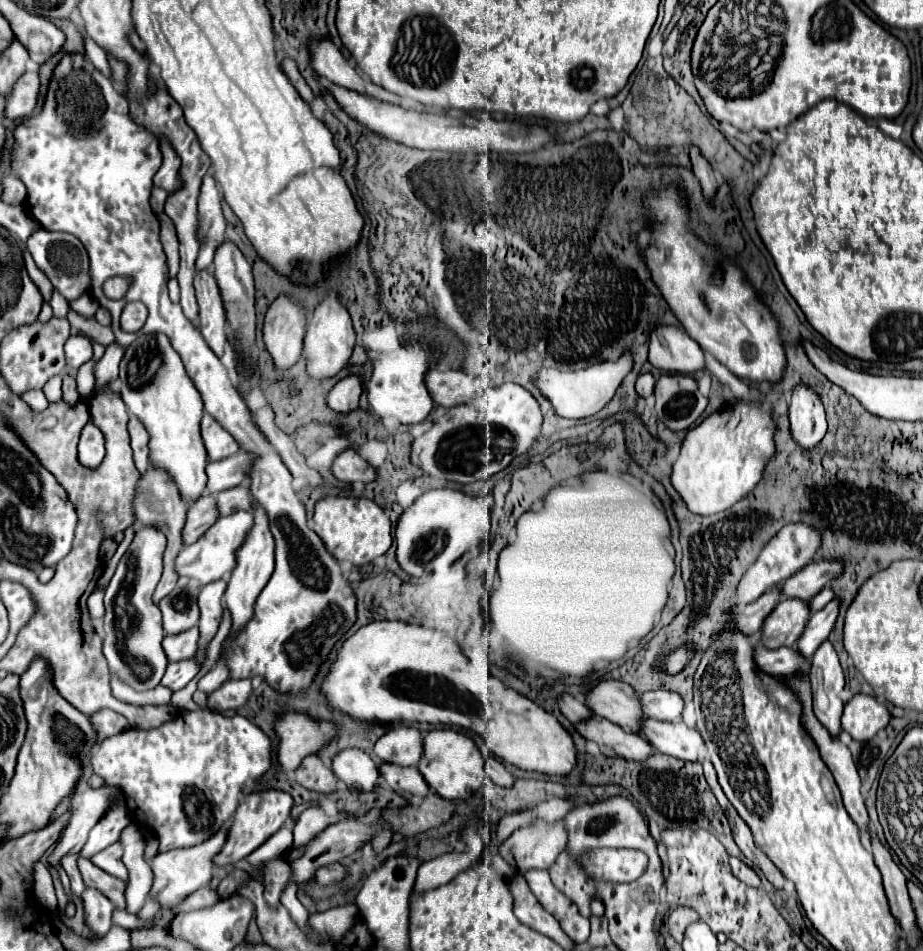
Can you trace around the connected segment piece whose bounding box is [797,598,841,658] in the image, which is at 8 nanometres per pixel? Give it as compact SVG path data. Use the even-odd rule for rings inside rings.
M833 598L823 610L811 614L807 632L803 632L803 636L797 644L799 652L803 652L803 656L811 658L815 654L815 650L827 640L827 636L831 634L835 622L837 622L839 608L841 608L841 598Z

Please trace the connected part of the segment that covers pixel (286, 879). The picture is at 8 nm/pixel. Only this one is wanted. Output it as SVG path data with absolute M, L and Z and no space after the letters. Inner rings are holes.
M271 860L265 864L263 870L265 870L265 900L269 902L269 906L277 906L279 896L285 890L283 886L293 882L291 868L283 860Z

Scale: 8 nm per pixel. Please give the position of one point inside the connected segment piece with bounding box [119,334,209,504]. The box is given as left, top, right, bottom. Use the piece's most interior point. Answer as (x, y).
(152, 381)

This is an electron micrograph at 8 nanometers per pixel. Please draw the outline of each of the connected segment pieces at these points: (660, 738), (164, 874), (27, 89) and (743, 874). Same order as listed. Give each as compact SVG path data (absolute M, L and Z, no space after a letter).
M645 718L643 732L657 752L685 762L701 762L703 738L685 722L661 722L655 718Z
M225 828L219 830L211 840L199 844L197 848L179 848L179 850L169 850L169 852L161 852L151 860L151 870L153 870L153 886L149 896L155 898L161 906L161 914L159 916L173 916L175 908L195 890L199 890L201 886L207 886L211 880L211 872L213 872L213 862L211 858L215 856L215 852L219 852L219 846L223 846L225 840Z
M25 72L19 78L19 84L15 84L15 92L7 98L7 118L25 118L29 116L41 94L41 80L39 72Z
M731 858L729 864L731 864L733 874L735 874L741 882L745 882L745 884L749 884L749 886L757 886L757 884L759 884L759 876L757 876L757 874L751 870L751 866L747 866L743 860Z

